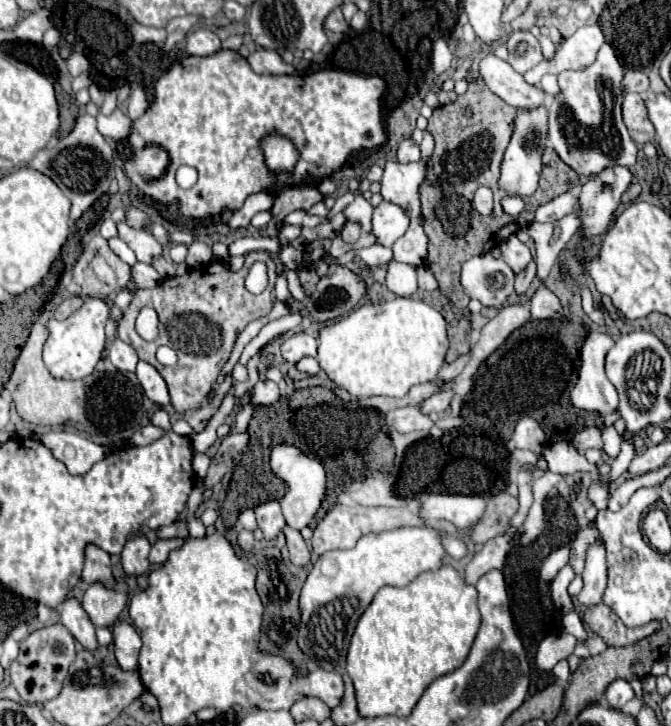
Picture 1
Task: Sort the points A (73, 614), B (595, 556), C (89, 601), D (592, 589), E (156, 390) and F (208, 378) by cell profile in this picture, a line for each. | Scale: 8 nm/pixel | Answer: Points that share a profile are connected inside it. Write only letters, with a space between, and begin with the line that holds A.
A
B D
C
E
F

